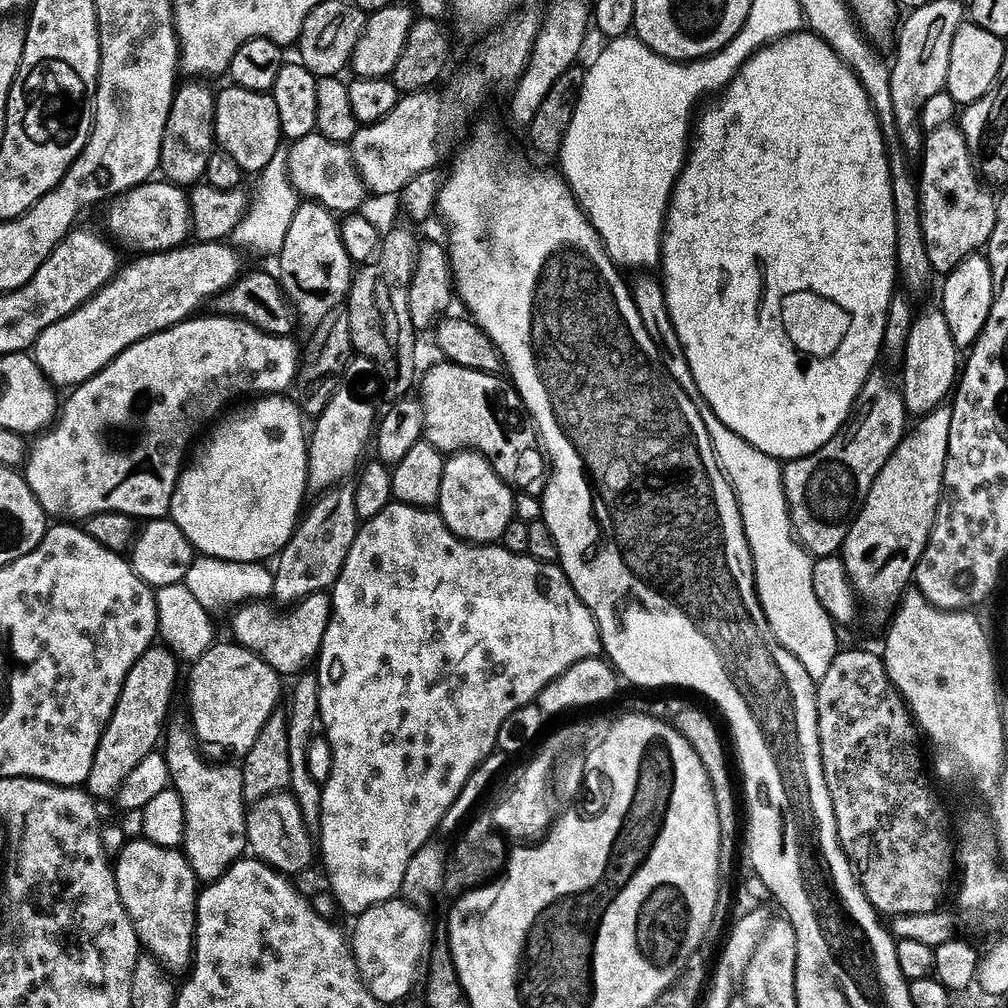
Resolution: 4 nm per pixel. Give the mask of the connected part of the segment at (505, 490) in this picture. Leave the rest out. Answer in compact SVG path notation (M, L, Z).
M458 452L447 457L444 473L442 474L442 494L438 511L444 525L459 538L467 540L470 544L492 546L508 532L508 527L514 523L516 496L513 489L505 484L502 478L492 468L492 463L478 452Z

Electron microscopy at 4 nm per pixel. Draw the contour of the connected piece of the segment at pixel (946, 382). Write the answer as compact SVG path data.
M921 311L917 315L911 326L910 338L907 339L902 367L904 378L900 381L900 389L904 405L911 415L925 416L951 397L962 370L962 352L956 347L943 311Z

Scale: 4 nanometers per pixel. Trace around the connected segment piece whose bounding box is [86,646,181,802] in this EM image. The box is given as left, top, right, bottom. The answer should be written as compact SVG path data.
M164 646L148 648L146 654L134 662L122 686L118 706L100 739L98 754L94 754L94 766L86 788L97 801L103 802L111 796L113 799L119 793L122 782L134 772L134 766L157 751L166 732L164 719L172 706L172 694L180 676L179 666L176 653Z

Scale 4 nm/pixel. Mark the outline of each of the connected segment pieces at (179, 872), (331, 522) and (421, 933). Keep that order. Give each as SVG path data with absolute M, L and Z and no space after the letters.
M145 838L129 839L120 849L118 859L114 864L118 894L122 906L126 906L126 914L130 914L130 922L147 955L153 956L169 974L187 973L196 955L196 901L198 899L198 887L196 888L198 877L191 859L185 856L183 851L152 844Z
M351 483L329 488L317 500L320 501L312 509L309 507L303 513L288 545L275 561L272 595L277 605L295 606L311 595L331 590L346 566L354 538L360 533L362 521L354 506L354 487Z
M403 898L388 900L355 917L356 929L350 932L352 952L370 994L374 994L382 1006L402 1003L415 990L416 979L419 976L421 979L422 965L434 940L427 918L423 911Z

